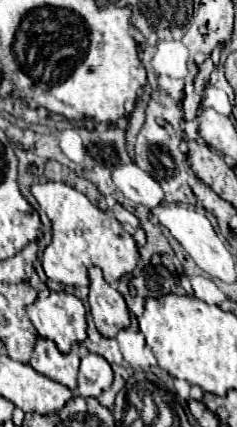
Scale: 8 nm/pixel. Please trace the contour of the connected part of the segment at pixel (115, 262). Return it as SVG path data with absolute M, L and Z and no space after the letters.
M54 181L32 185L32 195L52 223L52 241L42 255L42 267L48 279L62 285L82 287L88 285L88 267L96 265L102 267L104 279L114 285L124 273L130 273L136 267L140 255L132 235L126 233L112 215L94 207L86 195L66 183Z

